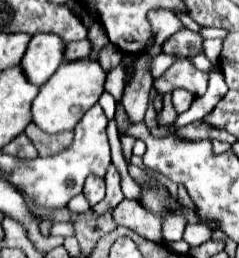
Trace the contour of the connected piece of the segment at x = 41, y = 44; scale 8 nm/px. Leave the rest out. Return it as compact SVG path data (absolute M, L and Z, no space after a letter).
M36 34L30 40L30 46L22 58L22 68L28 74L28 80L36 86L42 86L56 68L64 62L64 40L58 34Z

